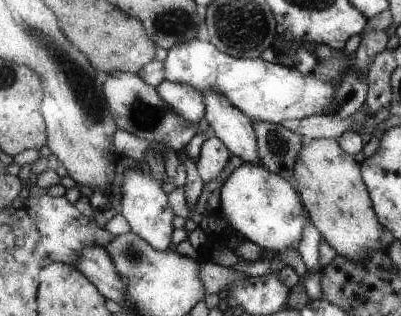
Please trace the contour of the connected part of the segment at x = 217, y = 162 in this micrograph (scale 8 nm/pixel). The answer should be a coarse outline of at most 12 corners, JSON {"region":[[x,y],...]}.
{"region":[[215,136],[203,142],[195,164],[208,184],[222,180],[229,148]]}

